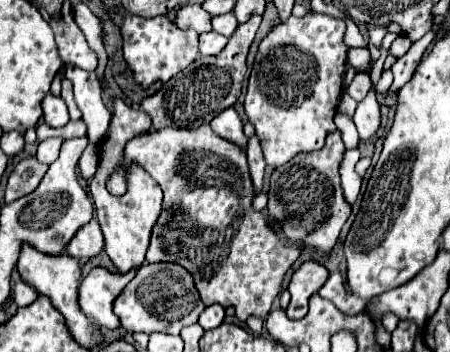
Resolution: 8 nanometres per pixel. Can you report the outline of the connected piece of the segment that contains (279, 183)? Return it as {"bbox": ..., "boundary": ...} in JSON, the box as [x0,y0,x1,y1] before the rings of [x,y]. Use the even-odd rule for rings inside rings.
{"bbox":[267,131,351,253],"boundary":[[[335,131],[327,137],[327,143],[321,151],[301,153],[273,171],[267,209],[271,217],[281,217],[281,231],[291,243],[309,245],[323,253],[329,253],[337,243],[341,227],[351,215],[351,207],[343,197],[339,181],[339,163],[343,153],[345,147],[341,133]]]}

